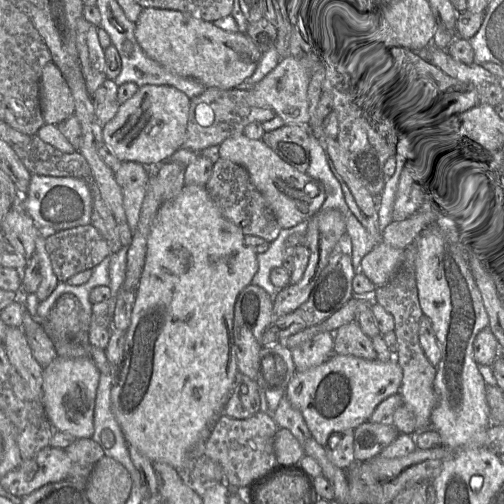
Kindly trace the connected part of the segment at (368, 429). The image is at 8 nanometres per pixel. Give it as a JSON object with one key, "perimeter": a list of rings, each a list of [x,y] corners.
{"perimeter":[[[367,420],[354,429],[355,462],[368,461],[392,443],[399,431],[391,424]]]}

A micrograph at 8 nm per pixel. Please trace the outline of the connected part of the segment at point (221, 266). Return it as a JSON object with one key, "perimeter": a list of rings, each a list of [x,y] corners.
{"perimeter":[[[185,186],[176,197],[161,204],[147,239],[146,260],[136,291],[131,324],[126,333],[122,360],[111,389],[112,412],[127,443],[134,446],[152,462],[171,465],[187,485],[190,485],[190,473],[195,462],[192,461],[192,448],[201,440],[207,441],[220,416],[225,415],[225,405],[237,382],[239,370],[233,333],[235,302],[239,293],[252,283],[259,268],[258,253],[245,243],[244,237],[242,230],[224,217],[218,205],[208,194],[206,186]]]}

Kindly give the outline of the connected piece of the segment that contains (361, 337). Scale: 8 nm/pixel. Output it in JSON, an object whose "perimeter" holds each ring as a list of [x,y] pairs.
{"perimeter":[[[358,319],[340,326],[334,332],[336,354],[353,354],[367,359],[377,359],[374,336],[363,327]]]}

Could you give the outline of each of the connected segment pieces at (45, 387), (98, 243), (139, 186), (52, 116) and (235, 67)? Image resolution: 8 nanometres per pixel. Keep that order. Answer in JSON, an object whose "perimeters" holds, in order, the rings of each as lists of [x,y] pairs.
{"perimeters":[[[[56,357],[43,370],[42,399],[48,419],[55,430],[65,431],[76,438],[91,438],[95,431],[94,416],[100,371],[91,357]]],[[[90,224],[47,234],[46,249],[59,282],[93,269],[111,254],[106,240]]],[[[122,162],[119,169],[114,171],[114,176],[122,191],[127,223],[134,232],[148,187],[148,170],[137,162]]],[[[52,61],[42,70],[39,96],[45,124],[58,125],[75,112],[75,102],[67,80]]],[[[143,8],[135,21],[135,38],[144,53],[170,71],[198,80],[205,88],[232,89],[250,77],[263,54],[268,49],[260,48],[246,33],[227,31],[214,22],[196,18],[178,10]]]]}

